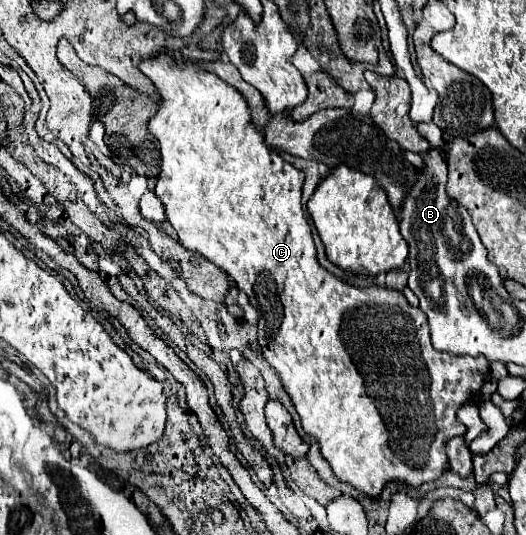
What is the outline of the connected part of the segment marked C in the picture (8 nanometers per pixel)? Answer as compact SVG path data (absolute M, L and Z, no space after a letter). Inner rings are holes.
M160 51L150 59L142 59L138 63L138 69L148 75L148 79L154 83L154 87L158 91L158 111L148 121L148 129L158 139L160 155L162 155L160 173L156 177L154 193L164 203L168 221L176 229L180 243L190 251L198 251L204 259L212 261L216 267L226 271L234 279L236 287L240 291L244 291L248 295L250 303L256 307L256 311L258 311L258 343L262 347L264 359L282 377L284 389L290 395L290 399L292 399L292 403L294 403L294 407L296 407L296 411L302 419L304 431L318 439L320 451L322 451L324 459L332 465L334 475L340 481L350 483L358 491L366 493L368 497L380 495L382 487L388 481L394 481L394 479L400 479L400 481L414 485L414 487L438 479L442 475L442 471L448 469L446 441L456 437L456 435L466 433L466 427L456 419L456 411L464 401L472 399L474 391L478 391L482 387L482 381L488 375L488 361L484 357L468 357L468 355L452 355L452 353L436 351L430 343L428 319L426 319L424 311L412 307L400 291L392 291L392 289L378 287L378 285L372 285L372 287L348 285L348 283L340 281L338 277L334 277L330 271L326 271L318 263L316 245L314 245L314 239L312 239L312 229L310 229L310 223L304 215L302 201L300 201L304 173L300 169L296 169L294 165L290 165L288 161L284 161L278 155L278 151L270 149L264 143L262 133L252 123L250 109L248 109L242 93L232 89L232 85L224 83L214 73L200 69L200 65L196 61L178 59L170 51Z

